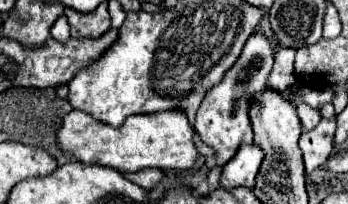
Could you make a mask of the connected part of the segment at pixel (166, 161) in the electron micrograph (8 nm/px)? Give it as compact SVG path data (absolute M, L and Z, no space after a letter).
M72 110L64 116L56 132L56 142L66 156L76 158L82 164L110 166L120 172L140 172L146 168L192 168L198 156L198 150L192 142L192 126L182 112L128 116L120 128L112 128L94 120L86 112Z

